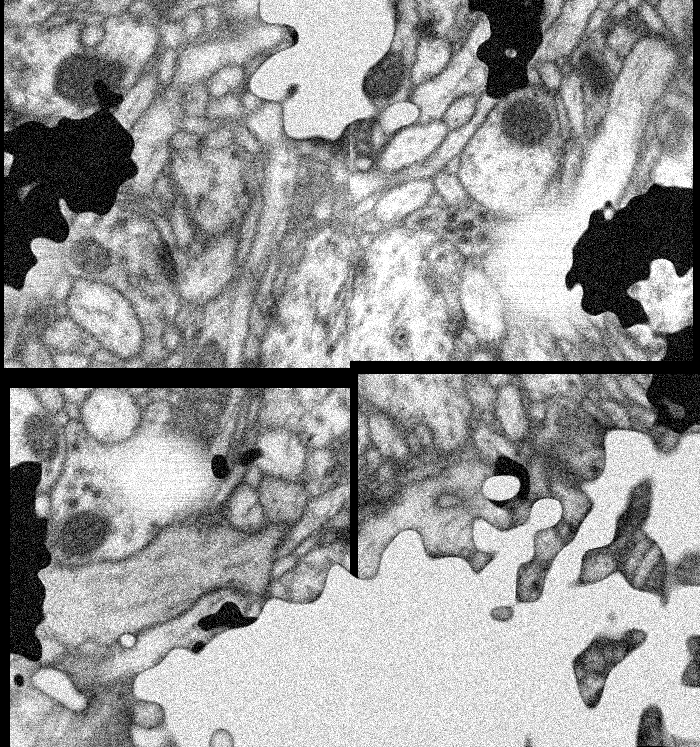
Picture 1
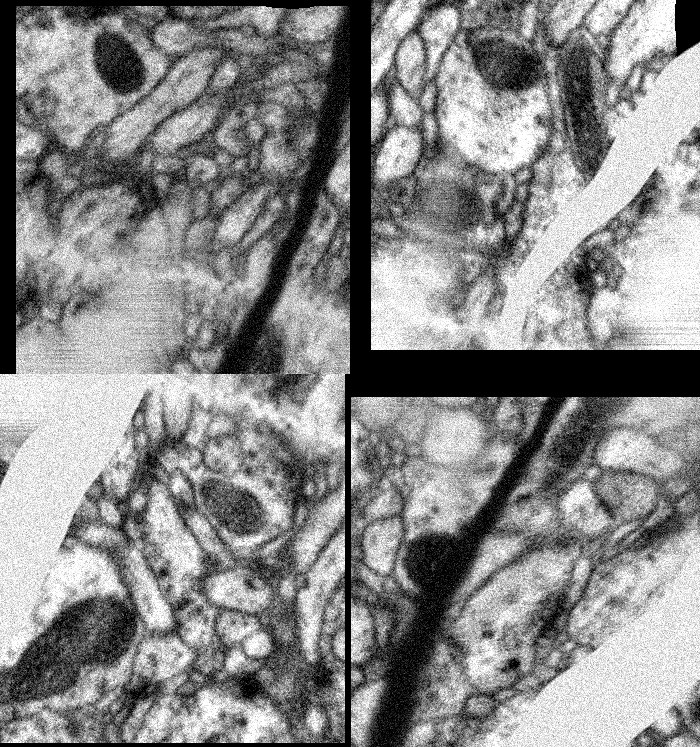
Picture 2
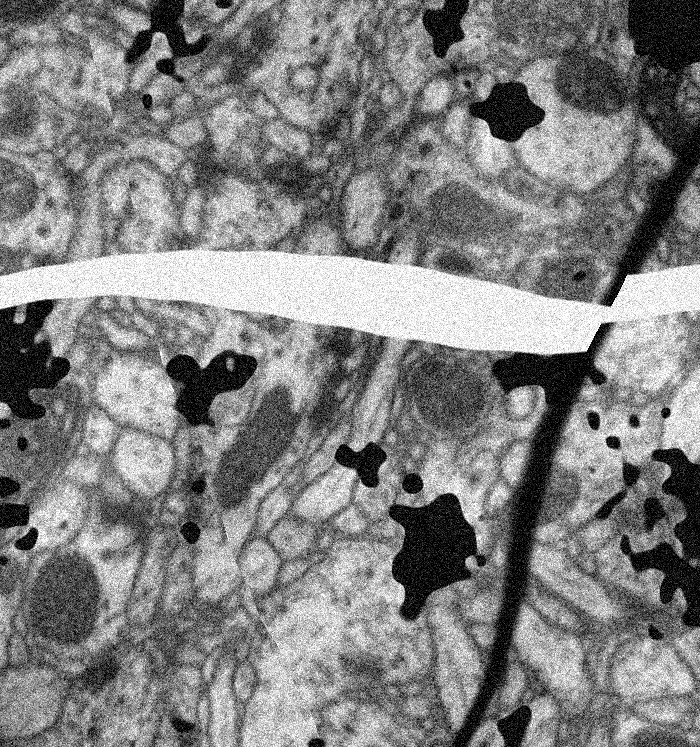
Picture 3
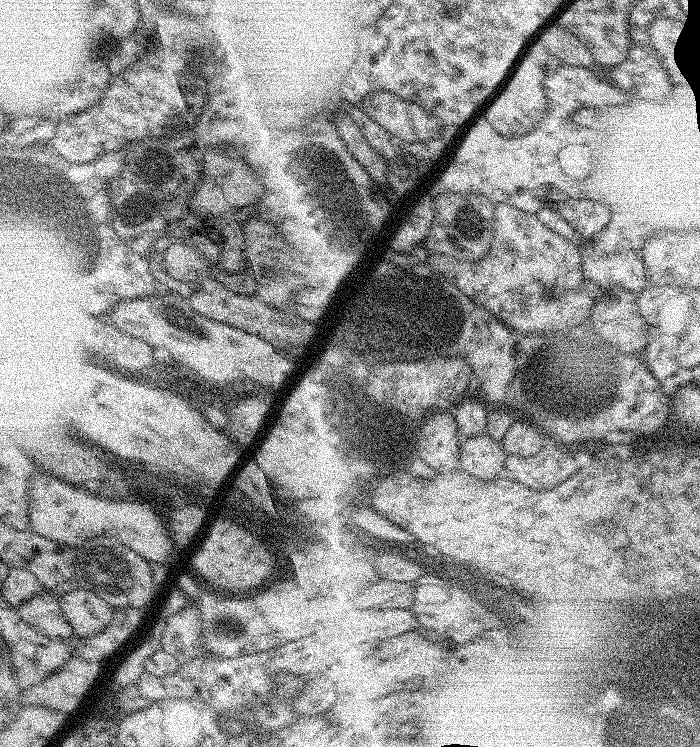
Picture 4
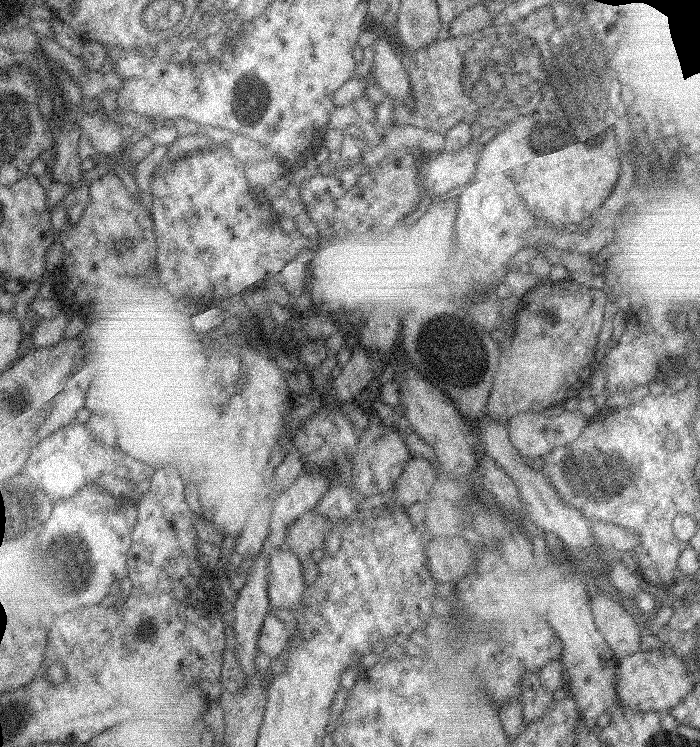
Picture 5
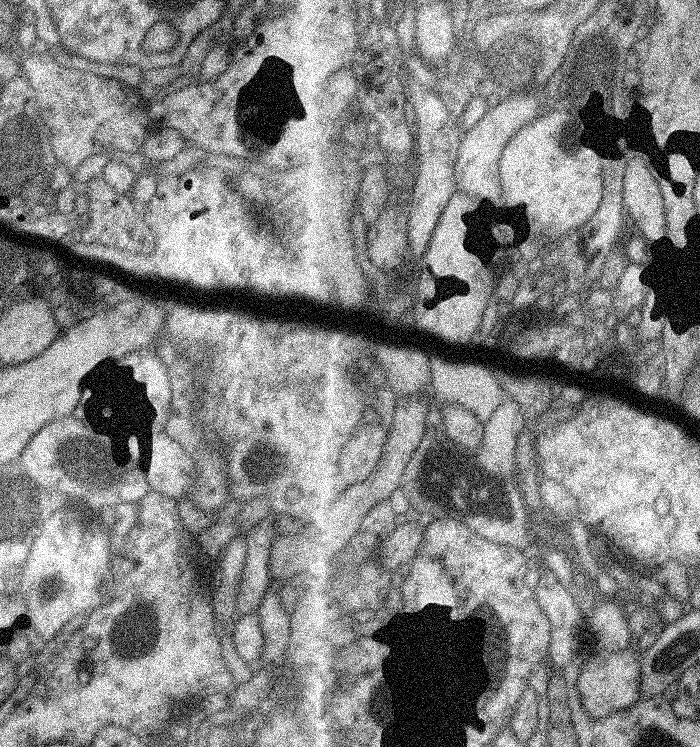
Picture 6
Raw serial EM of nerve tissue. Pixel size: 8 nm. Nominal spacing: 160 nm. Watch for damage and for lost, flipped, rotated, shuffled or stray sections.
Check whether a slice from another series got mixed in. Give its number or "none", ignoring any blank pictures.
4

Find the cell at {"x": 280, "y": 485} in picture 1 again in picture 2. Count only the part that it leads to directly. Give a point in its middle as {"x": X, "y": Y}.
{"x": 631, "y": 496}

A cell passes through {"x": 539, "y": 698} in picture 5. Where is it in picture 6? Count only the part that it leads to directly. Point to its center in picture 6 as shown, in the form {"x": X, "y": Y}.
{"x": 523, "y": 724}

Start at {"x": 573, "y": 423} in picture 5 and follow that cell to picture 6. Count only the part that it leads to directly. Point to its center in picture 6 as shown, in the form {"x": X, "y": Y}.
{"x": 480, "y": 488}

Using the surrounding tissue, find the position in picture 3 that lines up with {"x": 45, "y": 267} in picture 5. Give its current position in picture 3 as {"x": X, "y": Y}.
{"x": 78, "y": 241}

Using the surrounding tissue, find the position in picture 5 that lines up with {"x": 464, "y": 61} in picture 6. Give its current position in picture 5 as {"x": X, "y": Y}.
{"x": 450, "y": 72}

